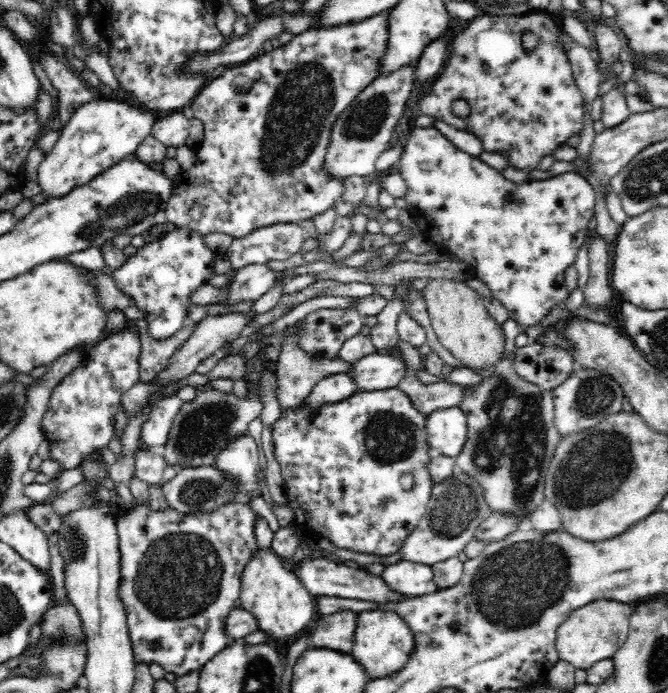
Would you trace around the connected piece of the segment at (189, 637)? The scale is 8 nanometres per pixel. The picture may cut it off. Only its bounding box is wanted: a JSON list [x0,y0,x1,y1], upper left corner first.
[117,503,259,676]

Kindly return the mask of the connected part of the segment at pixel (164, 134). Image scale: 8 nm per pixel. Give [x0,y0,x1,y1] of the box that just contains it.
[151,110,190,147]

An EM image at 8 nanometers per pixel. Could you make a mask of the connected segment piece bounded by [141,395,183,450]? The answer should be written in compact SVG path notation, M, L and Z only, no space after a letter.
M176 395L160 400L148 420L142 425L141 441L145 448L158 450L168 438L168 432L172 428L172 420L178 415L183 401Z

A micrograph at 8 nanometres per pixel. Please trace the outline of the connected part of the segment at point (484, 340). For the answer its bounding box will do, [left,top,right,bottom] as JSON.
[423,279,506,370]

